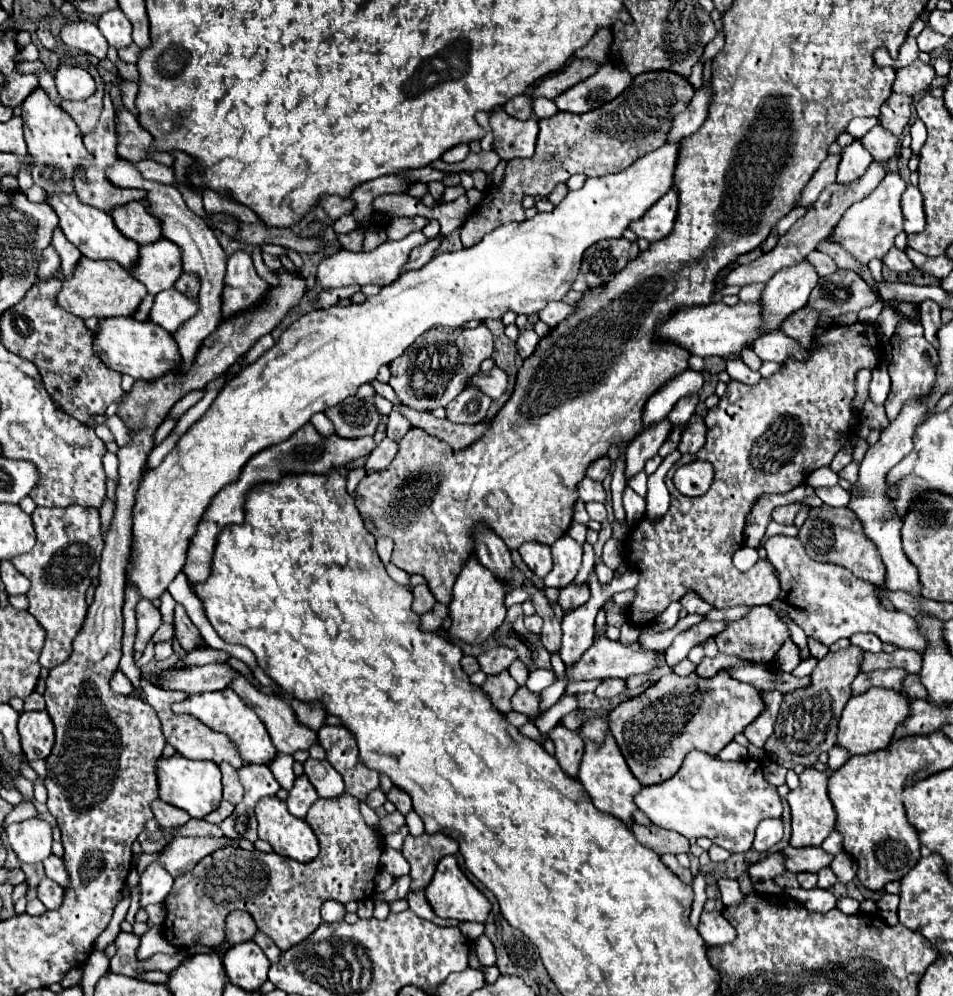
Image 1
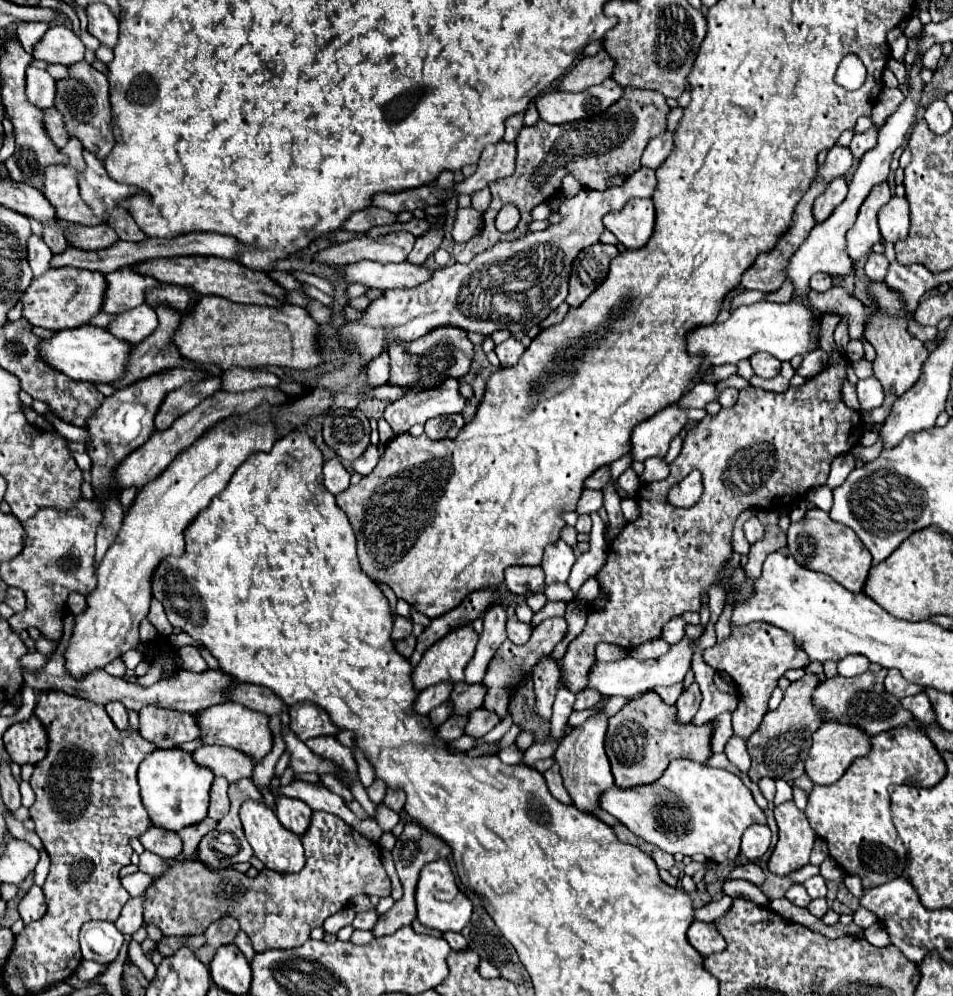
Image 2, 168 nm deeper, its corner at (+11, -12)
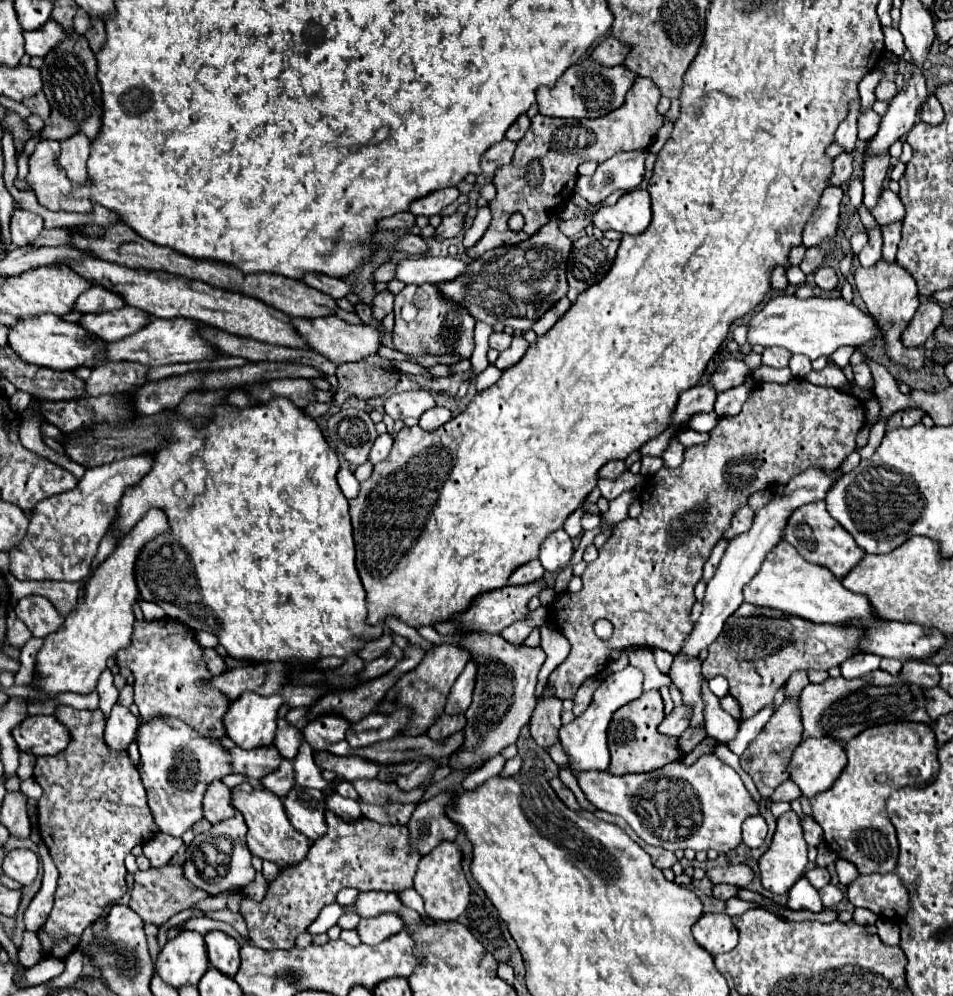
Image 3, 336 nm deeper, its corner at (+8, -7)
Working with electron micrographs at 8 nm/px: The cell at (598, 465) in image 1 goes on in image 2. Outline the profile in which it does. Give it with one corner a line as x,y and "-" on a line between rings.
603,466
603,468
599,468
595,474
591,474
591,476
585,480
585,488
603,490
603,488
607,488
609,478
611,478
611,470
609,470
609,466

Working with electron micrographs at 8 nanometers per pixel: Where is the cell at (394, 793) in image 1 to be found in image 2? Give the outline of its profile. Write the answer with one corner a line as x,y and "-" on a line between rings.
389,788
387,794
385,794
383,804
387,804
395,812
401,812
403,810
403,804
405,804
405,792
399,790
399,788

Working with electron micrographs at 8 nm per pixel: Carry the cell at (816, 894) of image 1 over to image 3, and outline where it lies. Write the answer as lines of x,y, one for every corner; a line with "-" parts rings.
826,885
826,887
820,889
820,899
822,899
824,909
830,909
830,907
834,907
834,905
840,903
842,893
840,893
838,887
834,887
834,885

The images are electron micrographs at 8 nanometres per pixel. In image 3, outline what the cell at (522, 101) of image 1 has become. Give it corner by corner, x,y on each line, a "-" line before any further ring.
520,115
520,117
510,125
510,129
506,131
506,139
510,139
510,141
518,141
518,139
528,131
528,127
530,127
530,119
528,119
528,115

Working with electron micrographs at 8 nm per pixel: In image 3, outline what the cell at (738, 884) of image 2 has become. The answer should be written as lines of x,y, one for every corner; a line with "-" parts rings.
714,885
714,897
716,899
722,899
722,901
726,901
726,899
730,899
730,897
736,897
736,893
738,893
740,889
736,887
736,885

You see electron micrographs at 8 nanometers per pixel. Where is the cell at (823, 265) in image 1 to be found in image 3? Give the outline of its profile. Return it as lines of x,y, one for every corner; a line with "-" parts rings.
820,267
820,269
814,273
814,281
816,281
816,285
818,285
820,289
832,291
832,289
836,287
836,283
838,283
838,277
836,277
836,273
834,273
830,267

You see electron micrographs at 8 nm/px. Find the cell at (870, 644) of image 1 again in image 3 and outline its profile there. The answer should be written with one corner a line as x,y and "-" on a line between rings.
862,653
852,655
852,657
848,657
848,659
840,665
842,677
846,677
846,679
864,677
866,673
878,669
878,663
880,663
878,655
862,655

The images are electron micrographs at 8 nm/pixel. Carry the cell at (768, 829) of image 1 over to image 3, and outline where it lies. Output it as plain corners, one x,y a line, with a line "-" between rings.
754,815
750,819
744,821
744,831
742,831
742,841
750,847
750,849
756,849
764,843
766,839
766,821
760,817
760,815

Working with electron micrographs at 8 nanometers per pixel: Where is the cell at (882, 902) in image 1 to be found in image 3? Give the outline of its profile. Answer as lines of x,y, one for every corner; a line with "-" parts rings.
856,909
854,911
854,921
858,925
872,925
872,923
876,923
876,919
878,917
872,911
866,911
866,909

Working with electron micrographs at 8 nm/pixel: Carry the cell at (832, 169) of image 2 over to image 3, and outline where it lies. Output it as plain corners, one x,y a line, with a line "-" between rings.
858,101
850,103
850,115
840,123
838,131
836,131
836,141
840,147
844,147
846,153
852,153
856,147
856,119
858,119

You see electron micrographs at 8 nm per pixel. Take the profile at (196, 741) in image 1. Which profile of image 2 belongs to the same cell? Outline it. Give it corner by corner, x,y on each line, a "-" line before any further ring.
203,746
193,752
193,758
197,764
211,768
215,776
223,776
229,782
251,778
255,768
251,756
227,746

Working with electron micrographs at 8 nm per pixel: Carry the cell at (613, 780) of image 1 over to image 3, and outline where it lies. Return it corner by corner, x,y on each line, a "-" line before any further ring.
628,665
624,671
608,675
602,681
602,685
596,689
594,699
588,705
588,709
582,715
578,715
572,723
560,727
560,741
562,741
562,747
564,747
566,755
568,755
570,769
574,773
608,771
608,765
610,765
608,737
606,737
608,723
610,723
610,719
612,719
616,709
620,709
622,705
638,699
640,695
642,695
642,671
638,671
636,667

